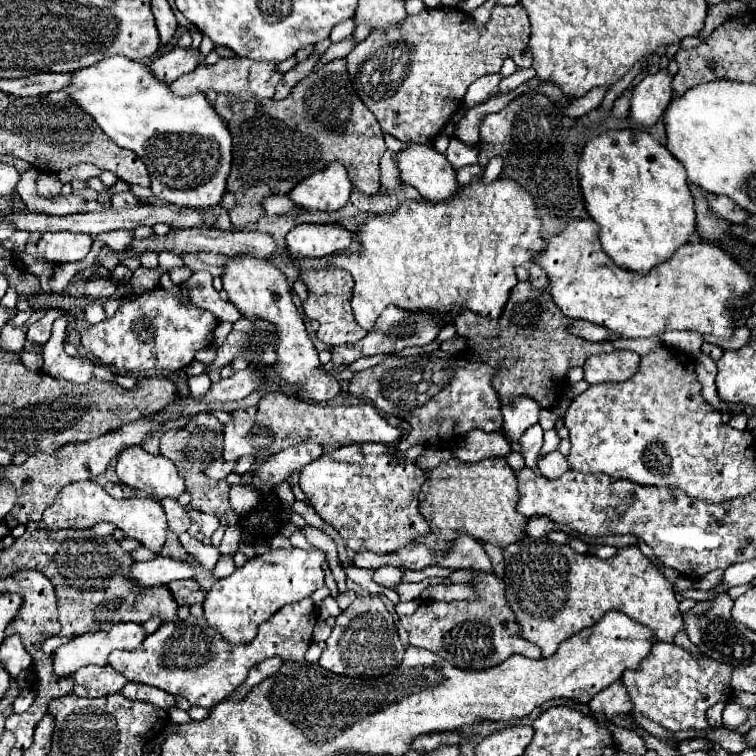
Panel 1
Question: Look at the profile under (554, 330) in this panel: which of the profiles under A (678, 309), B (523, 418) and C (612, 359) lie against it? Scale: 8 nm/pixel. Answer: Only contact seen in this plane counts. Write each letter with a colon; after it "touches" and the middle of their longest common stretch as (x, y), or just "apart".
A: touches (556, 305)
B: touches (529, 397)
C: touches (596, 354)

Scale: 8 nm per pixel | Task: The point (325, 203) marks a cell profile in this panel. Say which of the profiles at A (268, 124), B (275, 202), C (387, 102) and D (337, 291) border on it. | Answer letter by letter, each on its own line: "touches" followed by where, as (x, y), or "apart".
A: touches (324, 167)
B: touches (295, 203)
C: apart
D: apart

